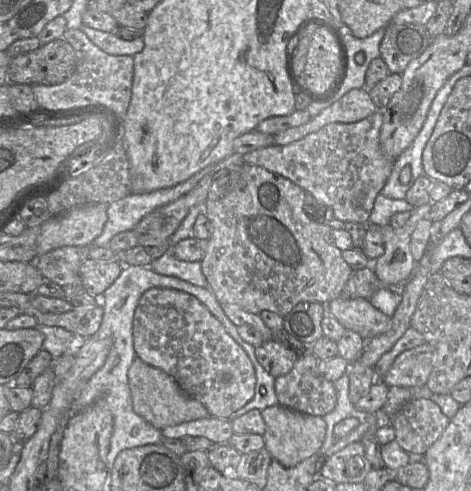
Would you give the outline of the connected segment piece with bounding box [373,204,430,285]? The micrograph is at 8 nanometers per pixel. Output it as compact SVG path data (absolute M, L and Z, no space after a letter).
M430 204L414 207L410 219L400 228L390 224L381 226L384 253L375 260L373 272L386 285L404 285L413 275L416 267L411 248L411 235L421 219L428 220Z

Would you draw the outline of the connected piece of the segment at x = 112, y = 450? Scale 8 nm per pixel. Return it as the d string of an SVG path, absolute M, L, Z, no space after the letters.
M124 265L119 277L104 291L104 293L99 296L94 296L99 297L99 305L103 308L103 318L98 331L92 338L97 340L111 338L112 346L110 352L102 368L91 377L81 390L79 397L70 405L73 416L94 404L103 404L110 410L113 417L113 433L110 440L106 463L110 475L115 460L121 451L145 445L160 444L161 440L164 438L160 430L156 429L134 412L128 383L129 368L137 358L133 344L134 312L140 297L147 290L152 288L175 289L196 297L223 325L227 333L249 357L256 376L255 394L246 405L230 416L230 420L253 409L262 411L265 408L278 405L274 387L275 378L268 374L261 366L255 354L255 347L242 339L237 331L237 326L226 316L221 304L209 288L195 286L176 277L155 273L151 267Z

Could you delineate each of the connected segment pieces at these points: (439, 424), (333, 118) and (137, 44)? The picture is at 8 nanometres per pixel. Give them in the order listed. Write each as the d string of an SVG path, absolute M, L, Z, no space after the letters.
M415 399L404 405L393 417L395 441L407 453L424 455L426 451L441 437L449 425L447 417L440 407L430 399Z
M355 88L321 110L312 119L298 127L289 128L274 135L275 145L287 145L334 122L356 122L380 108L364 88Z
M83 24L80 30L94 45L109 55L134 56L144 48L144 40L142 37L132 41L126 41L117 37L113 33L95 30L84 26Z

